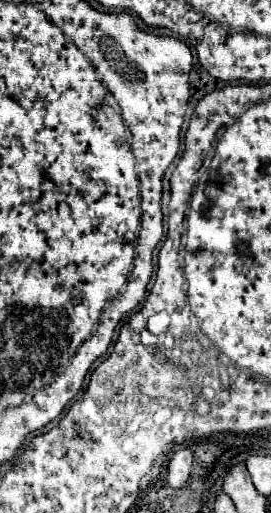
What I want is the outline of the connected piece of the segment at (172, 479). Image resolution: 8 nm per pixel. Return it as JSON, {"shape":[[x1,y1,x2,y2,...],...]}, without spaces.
{"shape":[[179,448,173,452,167,464,167,482,171,488,181,488,187,484,191,476,191,464,193,464,193,452,189,448]]}

